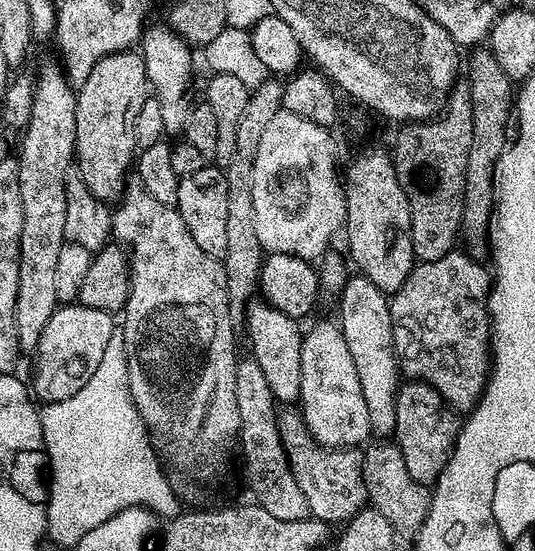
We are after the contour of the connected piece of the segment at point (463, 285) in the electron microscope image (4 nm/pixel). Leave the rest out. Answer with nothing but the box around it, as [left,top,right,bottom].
[390,250,490,414]

